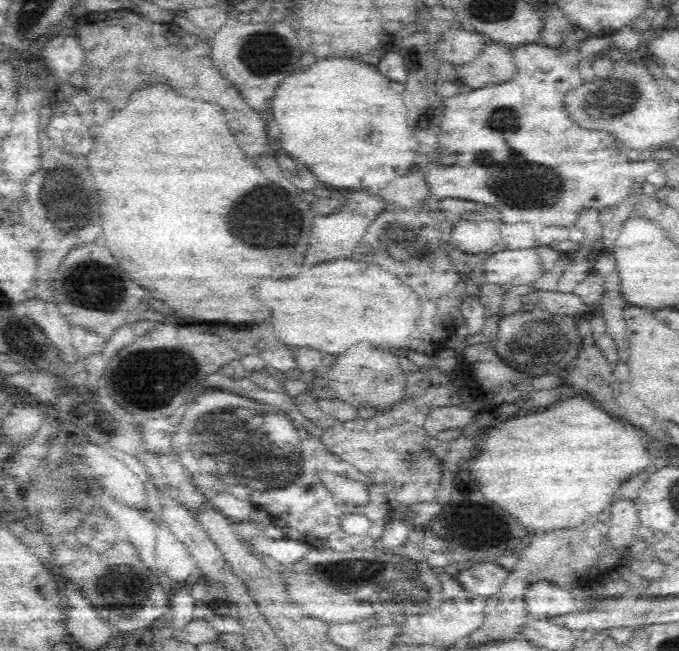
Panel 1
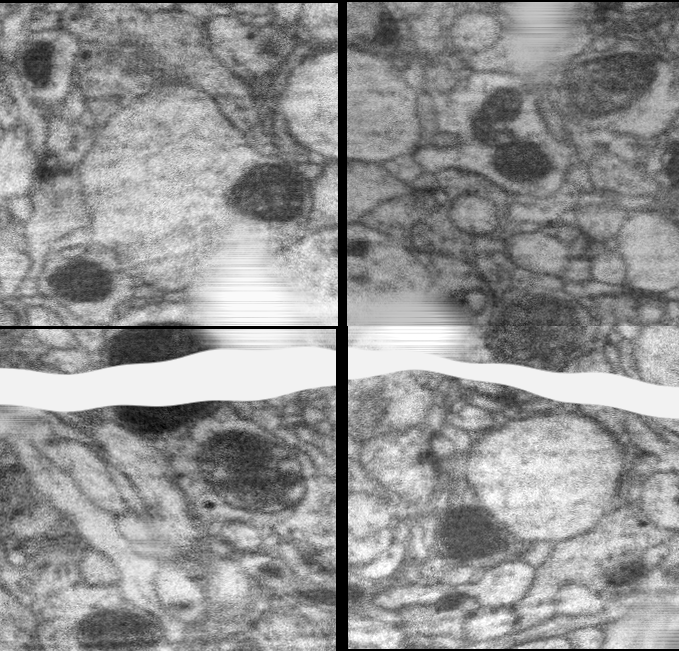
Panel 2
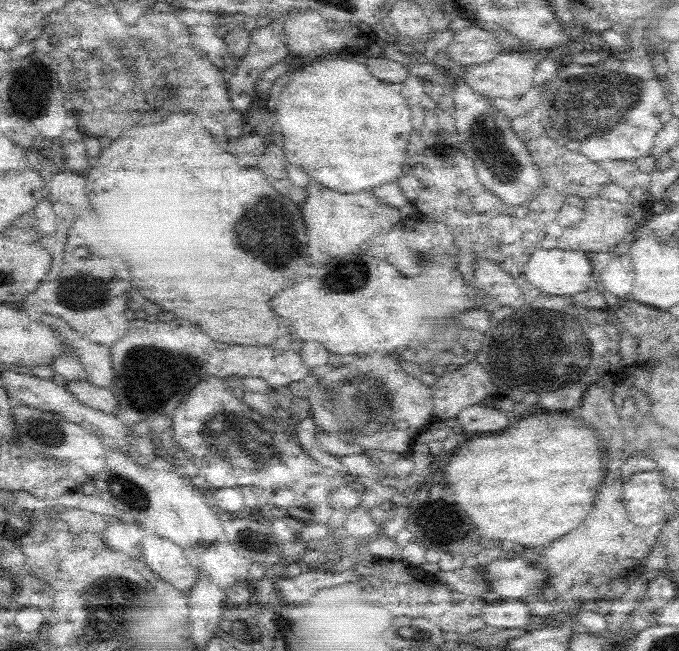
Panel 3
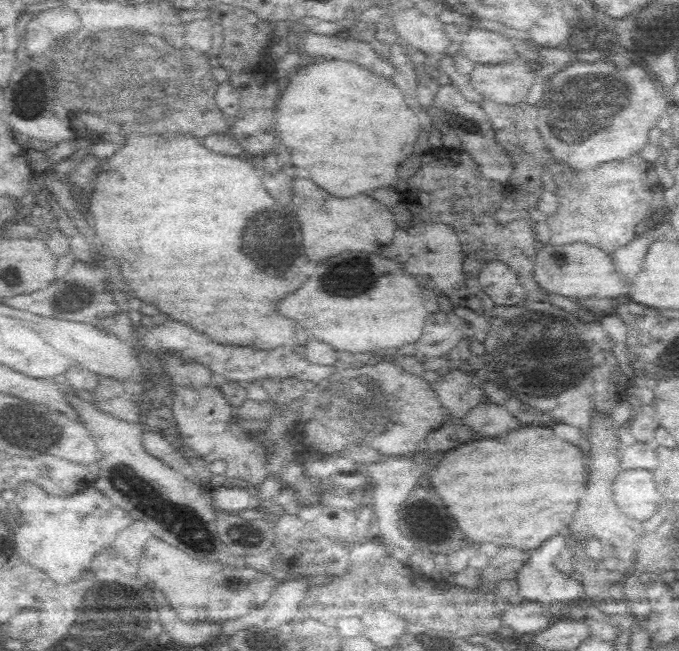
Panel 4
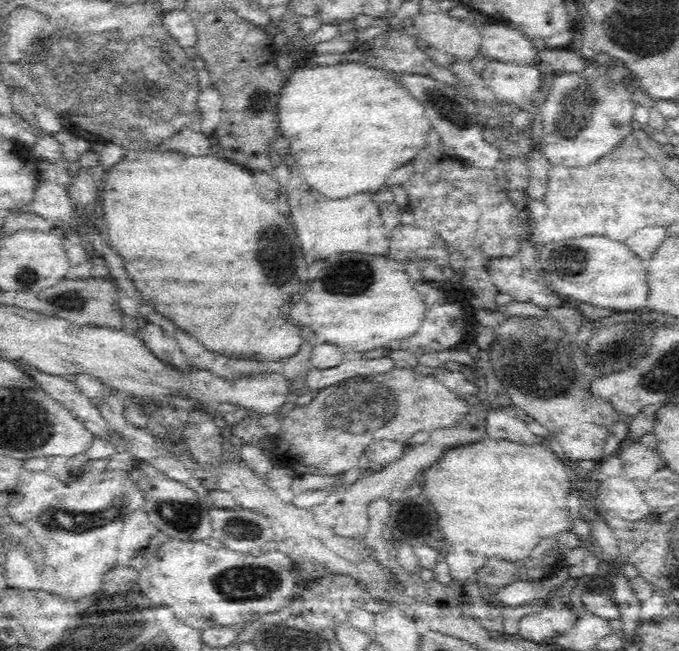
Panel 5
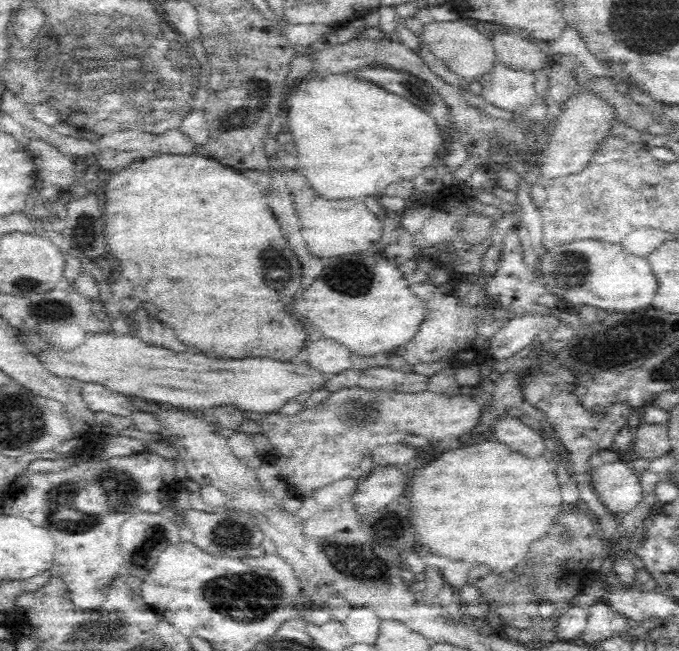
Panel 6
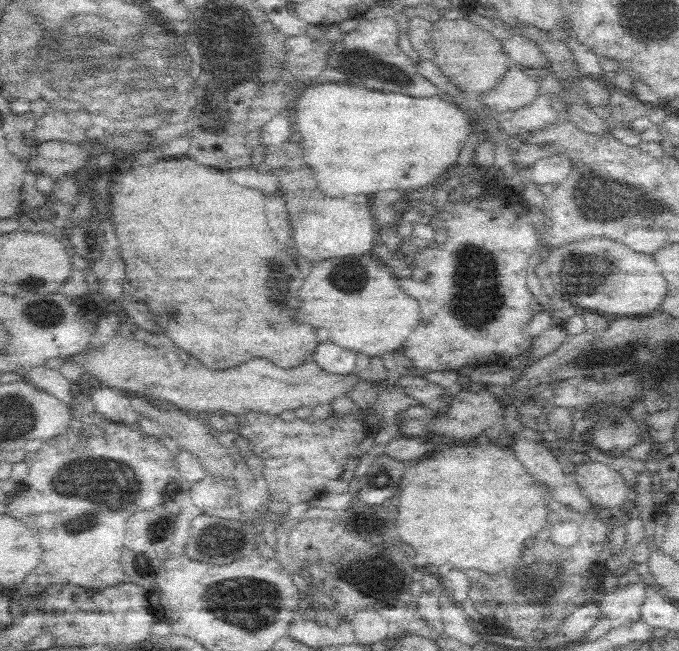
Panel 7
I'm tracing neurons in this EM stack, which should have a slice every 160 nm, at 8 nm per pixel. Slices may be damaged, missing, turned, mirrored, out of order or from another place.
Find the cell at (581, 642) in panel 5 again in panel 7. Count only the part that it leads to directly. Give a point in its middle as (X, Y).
(618, 610)

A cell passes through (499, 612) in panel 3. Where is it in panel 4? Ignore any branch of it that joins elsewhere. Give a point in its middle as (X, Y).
(524, 618)

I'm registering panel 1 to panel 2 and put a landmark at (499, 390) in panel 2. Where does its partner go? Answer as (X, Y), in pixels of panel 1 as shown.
(498, 388)

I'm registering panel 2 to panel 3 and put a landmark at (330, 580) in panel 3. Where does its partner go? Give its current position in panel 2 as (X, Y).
(353, 606)

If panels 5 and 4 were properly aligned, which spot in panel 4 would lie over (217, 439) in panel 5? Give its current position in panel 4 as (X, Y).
(217, 434)

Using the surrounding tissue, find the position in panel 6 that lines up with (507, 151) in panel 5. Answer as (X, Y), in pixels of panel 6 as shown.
(506, 157)

